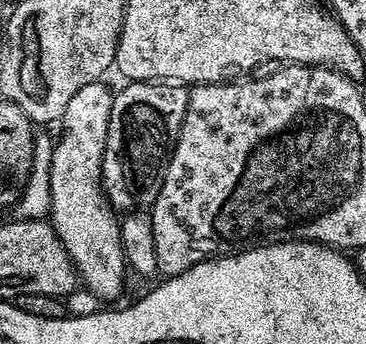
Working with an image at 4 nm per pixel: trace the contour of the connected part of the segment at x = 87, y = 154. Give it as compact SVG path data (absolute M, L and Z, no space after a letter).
M97 81L78 89L78 93L74 93L70 105L66 105L66 113L62 120L64 132L61 133L60 139L58 135L55 140L50 165L50 205L52 207L50 222L52 228L62 241L66 253L71 257L83 286L101 301L118 298L124 291L124 275L126 276L124 250L120 240L120 219L112 204L109 203L107 195L104 194L100 178L100 166L104 160L104 146L114 94L113 88L108 88L106 84L107 82Z

